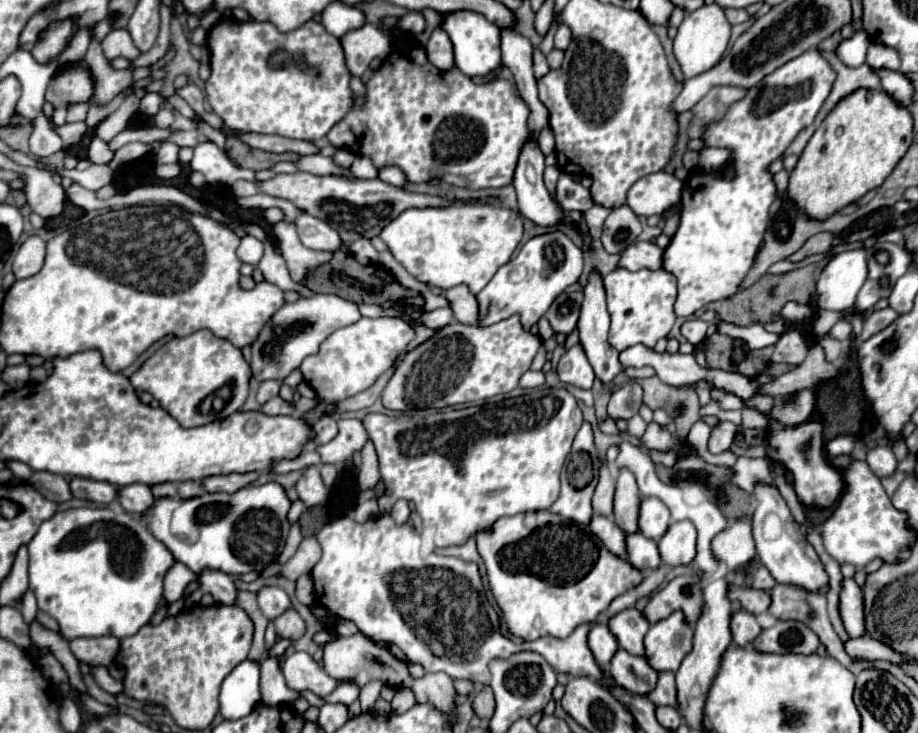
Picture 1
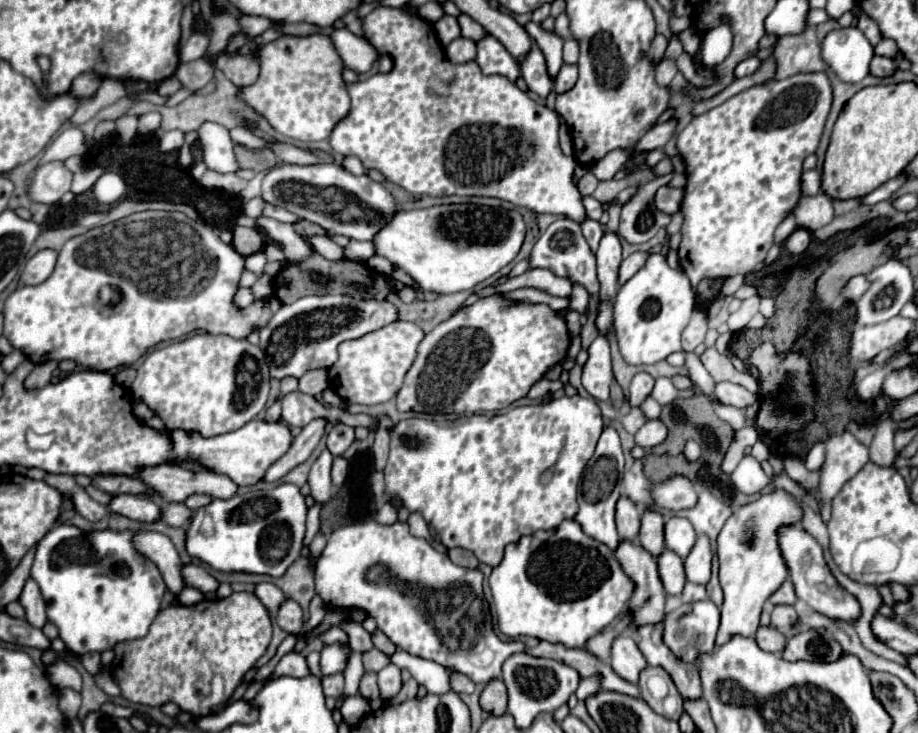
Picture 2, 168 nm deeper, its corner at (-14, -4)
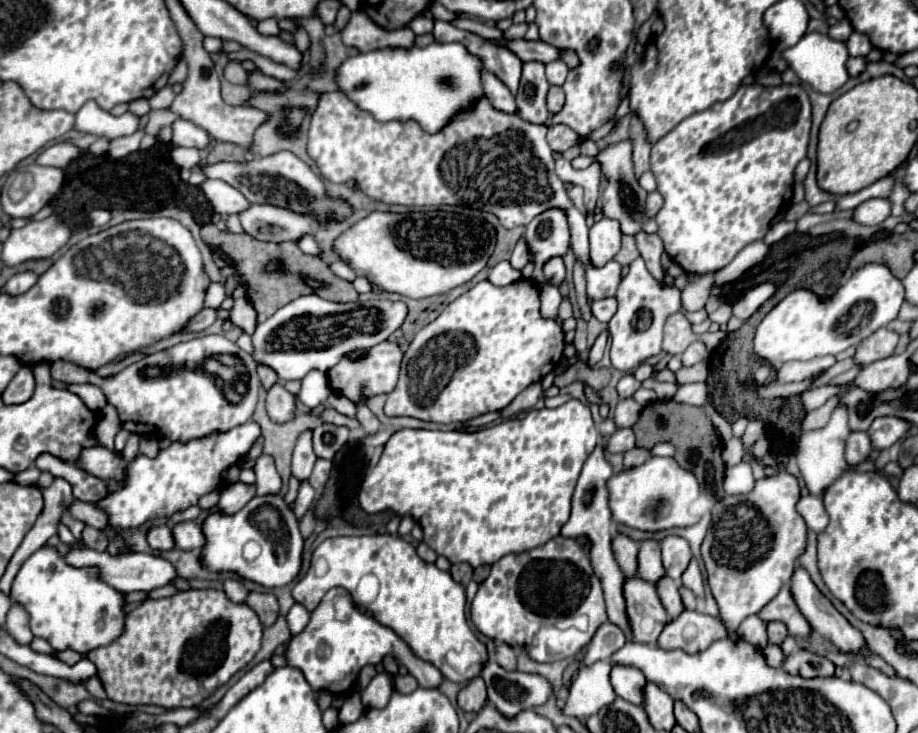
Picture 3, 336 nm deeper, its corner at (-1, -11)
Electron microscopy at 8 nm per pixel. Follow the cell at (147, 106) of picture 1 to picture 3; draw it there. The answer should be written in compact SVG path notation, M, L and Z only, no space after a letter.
M86 101L80 111L76 113L76 125L74 129L82 133L94 133L94 135L104 135L108 139L124 137L136 133L140 127L140 117L126 111L120 117L112 117L108 111L100 109L94 101Z

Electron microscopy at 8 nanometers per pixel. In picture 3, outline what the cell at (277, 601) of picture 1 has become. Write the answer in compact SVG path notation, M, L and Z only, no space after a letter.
M226 579L226 581L224 581L224 593L226 593L234 603L244 603L250 591L248 591L240 581L236 581L236 579Z

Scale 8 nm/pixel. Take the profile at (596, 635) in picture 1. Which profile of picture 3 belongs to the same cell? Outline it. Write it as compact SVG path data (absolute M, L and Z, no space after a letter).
M612 665L610 681L618 697L634 705L642 705L642 687L646 685L646 677L642 675L642 671L638 671L636 667Z

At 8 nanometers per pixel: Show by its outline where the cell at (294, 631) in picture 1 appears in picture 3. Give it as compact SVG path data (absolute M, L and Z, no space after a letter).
M250 593L246 605L250 605L256 611L264 627L274 625L274 621L278 619L278 601L272 593Z

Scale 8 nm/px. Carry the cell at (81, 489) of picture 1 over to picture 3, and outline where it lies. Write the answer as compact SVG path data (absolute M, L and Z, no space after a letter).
M166 525L152 527L152 529L146 533L146 539L148 539L148 545L150 545L152 549L166 551L166 549L172 549L172 547L174 547L174 539L172 539L172 535L170 535L170 527L166 527Z

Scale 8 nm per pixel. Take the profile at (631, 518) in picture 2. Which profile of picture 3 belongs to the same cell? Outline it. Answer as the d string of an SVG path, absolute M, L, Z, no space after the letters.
M618 533L618 535L612 539L612 551L614 551L614 557L616 557L616 561L618 561L620 569L624 571L624 575L626 575L626 577L636 575L638 541L630 539L628 535Z

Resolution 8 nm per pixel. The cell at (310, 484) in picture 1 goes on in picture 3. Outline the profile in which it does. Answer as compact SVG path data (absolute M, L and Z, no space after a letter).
M306 431L298 437L298 443L294 447L294 457L292 457L292 475L298 481L308 481L316 463L316 453L312 451L312 433Z

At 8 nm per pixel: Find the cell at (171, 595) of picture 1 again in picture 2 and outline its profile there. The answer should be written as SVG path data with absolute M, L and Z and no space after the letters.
M135 530L131 540L135 544L135 550L147 556L159 568L167 588L173 594L177 594L183 588L183 580L181 580L181 558L173 542L165 534L151 530Z

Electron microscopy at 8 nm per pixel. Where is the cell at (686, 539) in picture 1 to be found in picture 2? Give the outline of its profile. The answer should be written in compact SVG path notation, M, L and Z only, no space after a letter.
M699 536L691 554L685 558L685 574L689 582L707 584L711 578L711 544L707 536Z

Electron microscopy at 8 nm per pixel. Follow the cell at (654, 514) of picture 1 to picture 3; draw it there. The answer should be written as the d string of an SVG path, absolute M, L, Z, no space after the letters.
M668 535L662 539L660 549L662 549L662 563L666 569L666 575L678 581L682 571L688 567L688 561L692 559L690 545L686 543L686 539L678 535Z

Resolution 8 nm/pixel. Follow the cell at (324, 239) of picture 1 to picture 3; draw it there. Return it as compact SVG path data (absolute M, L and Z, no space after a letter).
M208 179L202 185L202 191L206 199L212 203L216 213L232 215L232 213L242 213L244 209L250 207L246 197L238 189L230 187L228 183L222 183L220 179Z

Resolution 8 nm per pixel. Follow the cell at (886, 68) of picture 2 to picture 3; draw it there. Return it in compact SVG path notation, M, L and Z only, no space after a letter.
M850 57L846 67L850 71L850 77L858 77L866 69L866 59L864 57Z

